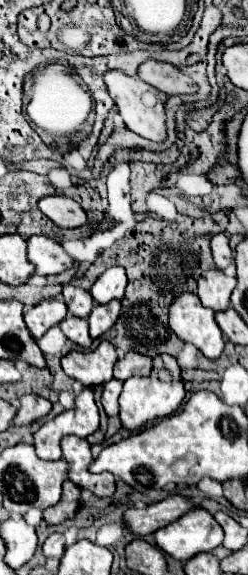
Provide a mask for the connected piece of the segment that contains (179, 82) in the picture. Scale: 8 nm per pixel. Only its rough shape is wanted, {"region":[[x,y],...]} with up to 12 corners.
{"region":[[145,62],[139,78],[165,96],[195,94],[189,76],[165,62]]}

